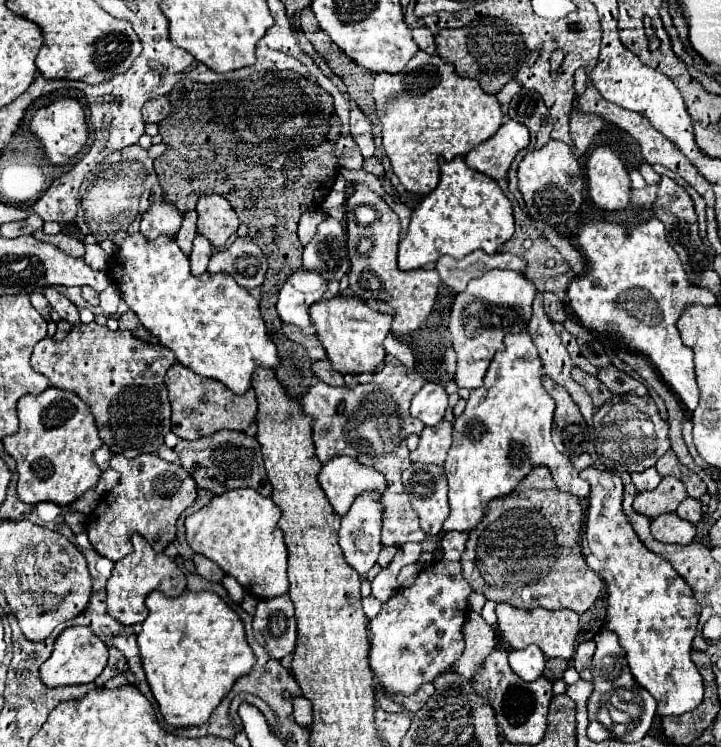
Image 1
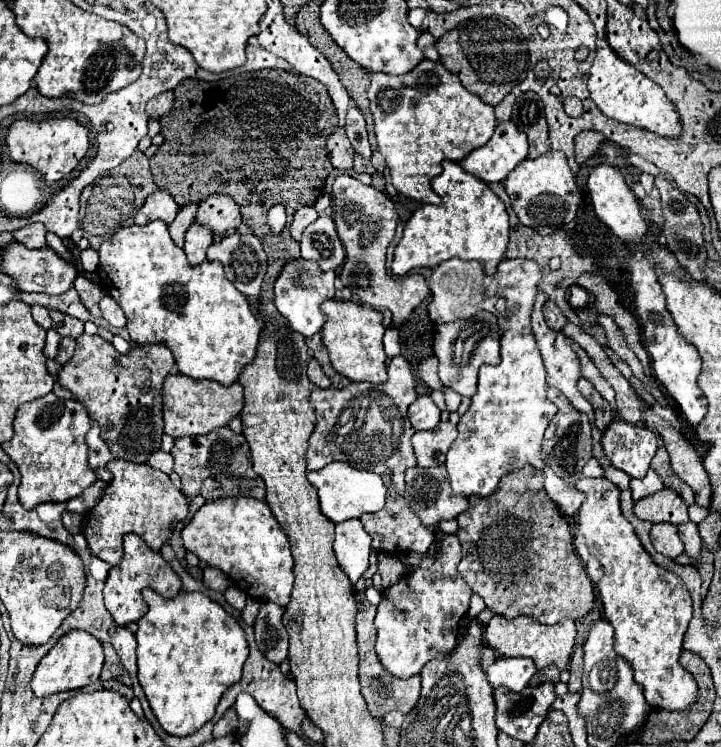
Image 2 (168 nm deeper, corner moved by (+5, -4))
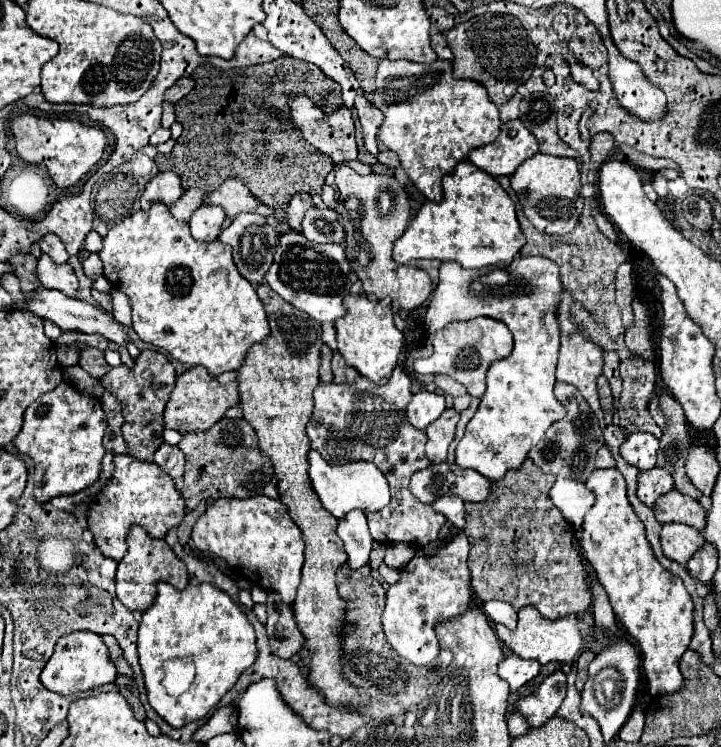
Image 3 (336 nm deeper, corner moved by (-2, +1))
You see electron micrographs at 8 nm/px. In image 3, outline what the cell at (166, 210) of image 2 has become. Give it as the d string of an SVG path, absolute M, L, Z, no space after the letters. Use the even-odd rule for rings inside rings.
M158 172L158 176L154 176L146 184L146 190L140 198L140 204L142 204L142 210L148 212L152 204L162 202L166 206L172 206L174 202L178 202L180 196L182 196L180 176L176 176L176 172Z

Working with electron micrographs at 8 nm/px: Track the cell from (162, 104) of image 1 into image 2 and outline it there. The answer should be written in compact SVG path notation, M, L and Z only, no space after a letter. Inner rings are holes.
M173 91L161 93L161 95L153 97L153 99L147 103L147 111L149 111L151 117L163 117L165 113L169 113L169 111L173 109L173 101L175 101Z

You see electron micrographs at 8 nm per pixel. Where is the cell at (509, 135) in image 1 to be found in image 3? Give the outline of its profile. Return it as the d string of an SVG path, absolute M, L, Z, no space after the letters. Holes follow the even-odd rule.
M510 120L502 124L502 130L494 142L472 150L468 160L480 170L498 178L512 176L516 168L536 152L538 142L532 132L520 120Z

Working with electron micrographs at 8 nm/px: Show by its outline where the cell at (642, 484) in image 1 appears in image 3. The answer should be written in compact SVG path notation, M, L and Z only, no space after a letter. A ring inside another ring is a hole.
M652 468L638 474L638 498L646 506L652 506L658 496L670 492L672 488L674 488L674 480L662 468Z

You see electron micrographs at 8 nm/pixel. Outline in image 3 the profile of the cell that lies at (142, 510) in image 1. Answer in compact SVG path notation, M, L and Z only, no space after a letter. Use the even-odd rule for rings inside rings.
M128 454L114 456L114 474L110 484L92 500L88 510L88 530L94 534L94 544L106 558L122 560L126 552L126 534L130 526L142 526L152 538L164 538L170 528L176 528L184 514L186 502L176 490L174 480L154 462L140 462Z

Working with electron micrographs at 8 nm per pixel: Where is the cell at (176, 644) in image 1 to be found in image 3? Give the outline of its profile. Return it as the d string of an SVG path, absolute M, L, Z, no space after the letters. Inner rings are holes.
M160 582L156 588L158 588L156 600L154 600L154 604L144 612L142 622L140 622L140 630L138 630L138 656L140 656L140 666L142 666L142 672L144 672L144 680L146 680L146 690L148 690L150 706L152 706L152 708L158 712L158 716L164 718L172 728L182 728L184 724L190 724L190 722L194 722L194 720L204 718L204 716L220 702L220 698L236 684L238 676L254 664L254 660L256 660L256 636L254 636L252 624L248 622L246 614L240 610L240 606L234 604L226 592L218 590L218 588L212 586L212 584L186 586L184 590L176 590L176 588L174 588L172 584L168 584L168 582Z

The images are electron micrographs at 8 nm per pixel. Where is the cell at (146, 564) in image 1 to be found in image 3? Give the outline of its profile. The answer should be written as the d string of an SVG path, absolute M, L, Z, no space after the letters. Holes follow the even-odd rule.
M132 526L126 536L126 542L128 542L128 552L118 562L118 570L116 570L116 594L118 594L118 600L130 612L134 612L134 610L146 612L152 606L154 596L156 596L156 582L160 582L160 580L170 582L178 590L188 586L186 564L174 556L172 548L164 540L152 540L144 532L144 528Z

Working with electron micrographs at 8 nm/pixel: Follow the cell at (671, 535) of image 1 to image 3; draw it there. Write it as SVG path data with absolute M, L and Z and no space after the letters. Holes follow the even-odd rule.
M676 522L662 526L660 540L662 540L664 554L682 566L686 566L686 562L700 548L700 544L704 544L702 532L686 524L676 524Z

